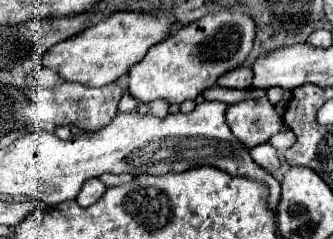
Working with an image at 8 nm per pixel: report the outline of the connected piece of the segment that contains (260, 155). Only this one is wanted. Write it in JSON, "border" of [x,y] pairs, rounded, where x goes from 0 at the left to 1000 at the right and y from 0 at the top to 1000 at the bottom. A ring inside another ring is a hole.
{"border":[[[784,598],[784,607],[760,615],[754,657],[766,665],[766,682],[778,682],[790,707],[802,707],[814,724],[838,699],[838,657],[832,657],[832,632],[820,623],[814,598]]]}

